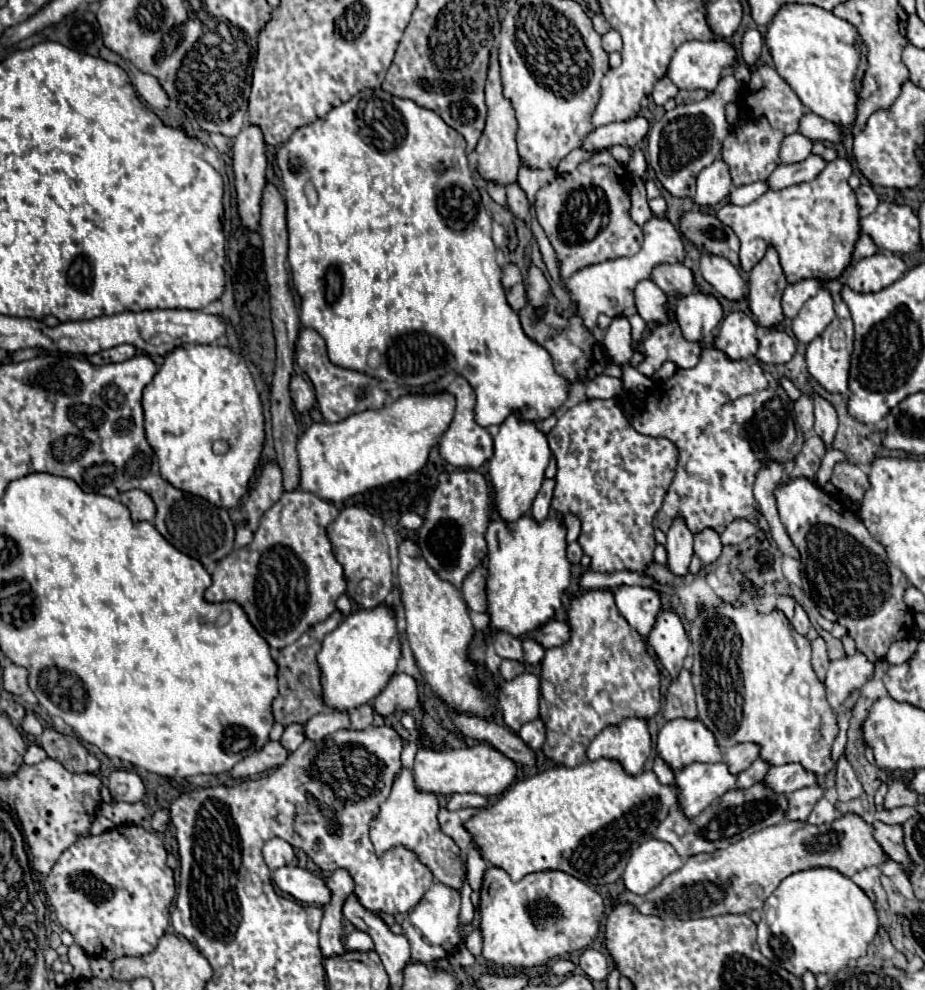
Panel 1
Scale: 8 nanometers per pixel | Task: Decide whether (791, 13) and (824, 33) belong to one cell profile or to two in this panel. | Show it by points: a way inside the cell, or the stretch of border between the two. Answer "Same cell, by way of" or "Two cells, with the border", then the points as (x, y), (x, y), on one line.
Same cell, by way of (807, 24)

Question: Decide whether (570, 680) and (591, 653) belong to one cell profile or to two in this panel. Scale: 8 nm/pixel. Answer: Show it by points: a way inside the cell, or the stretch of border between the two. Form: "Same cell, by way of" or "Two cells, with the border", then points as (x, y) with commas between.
Same cell, by way of (579, 666)

